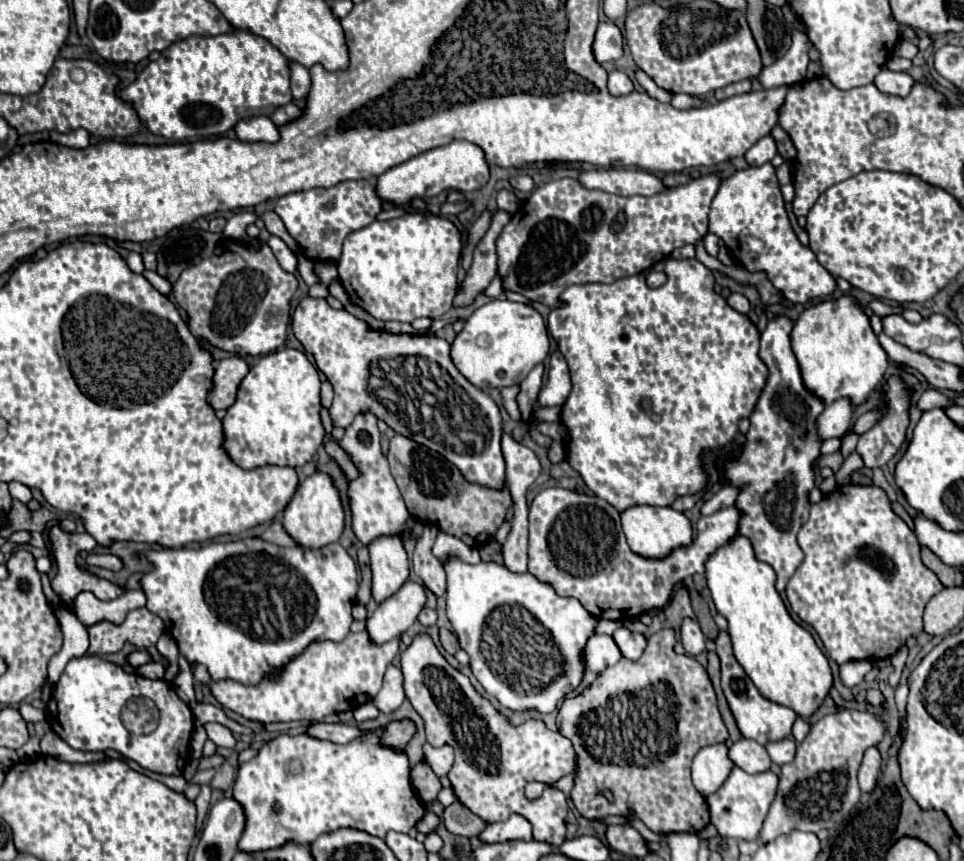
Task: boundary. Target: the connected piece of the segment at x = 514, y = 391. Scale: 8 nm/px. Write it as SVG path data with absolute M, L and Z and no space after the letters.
M512 385L512 387L502 387L502 389L500 389L502 405L504 405L504 409L508 411L510 419L514 419L516 423L522 423L522 413L520 413L518 401L516 401L518 393L520 393L520 385Z

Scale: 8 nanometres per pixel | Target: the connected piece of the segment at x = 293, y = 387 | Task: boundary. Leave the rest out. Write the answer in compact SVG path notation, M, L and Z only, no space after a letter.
M298 349L270 353L244 377L236 403L222 419L224 447L244 469L260 465L300 467L308 463L322 445L324 427L320 409L320 377L308 357Z

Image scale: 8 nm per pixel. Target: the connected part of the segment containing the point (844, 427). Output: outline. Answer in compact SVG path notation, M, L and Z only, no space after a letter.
M838 399L836 403L830 403L828 407L824 407L820 417L816 419L818 441L842 437L848 431L852 409L854 407L848 407L848 403L844 403L844 399Z

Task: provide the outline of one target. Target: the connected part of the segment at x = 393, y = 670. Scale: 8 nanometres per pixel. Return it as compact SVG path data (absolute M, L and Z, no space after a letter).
M390 665L384 675L384 685L372 701L380 711L392 713L394 709L398 709L402 705L404 699L406 699L406 695L402 689L402 671L398 667Z

